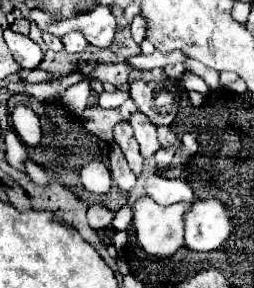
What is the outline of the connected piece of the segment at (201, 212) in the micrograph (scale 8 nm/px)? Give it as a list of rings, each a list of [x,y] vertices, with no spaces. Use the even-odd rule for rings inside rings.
[[[219,199],[195,201],[185,217],[185,247],[199,253],[215,251],[231,231],[233,221]]]

